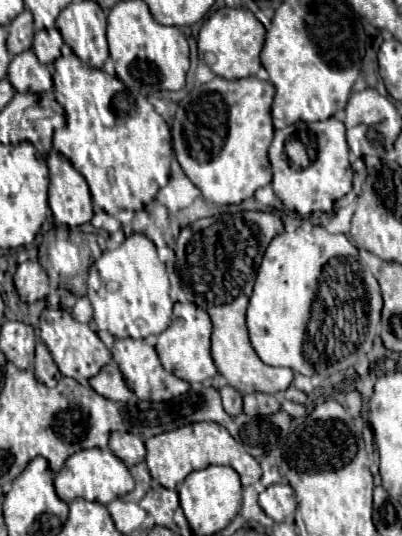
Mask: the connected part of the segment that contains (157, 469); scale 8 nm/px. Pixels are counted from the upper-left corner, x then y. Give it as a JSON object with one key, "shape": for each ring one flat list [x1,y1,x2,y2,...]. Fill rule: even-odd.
{"shape":[[198,422,198,424,186,424,178,430,162,432,158,436,152,436,146,440,146,464,156,482,160,482,164,488,176,488,192,470,202,470,210,464,222,464,232,466,240,476,248,476,252,480,260,480,262,470,258,462,244,450,240,442,236,442,230,432,224,426,218,426,216,422]]}

